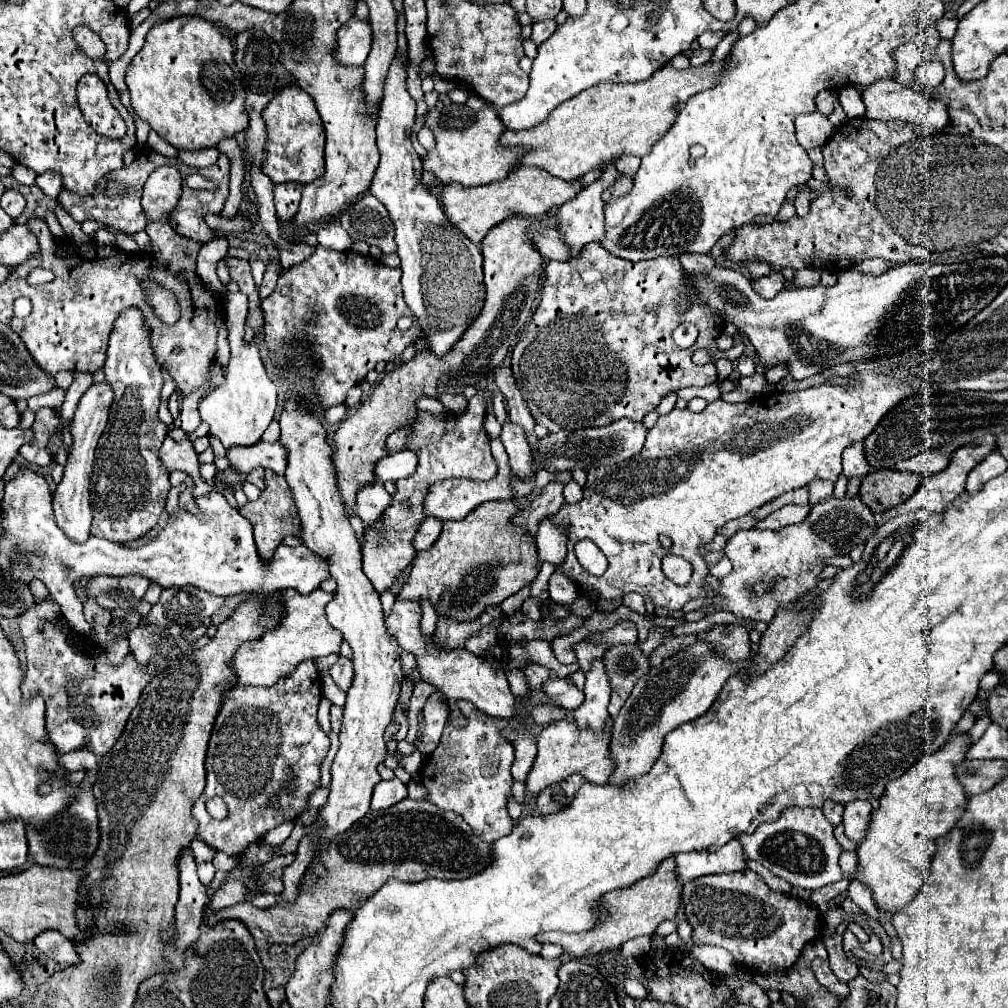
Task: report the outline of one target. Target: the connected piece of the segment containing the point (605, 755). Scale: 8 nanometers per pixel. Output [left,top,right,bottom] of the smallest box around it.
[526,717,614,795]

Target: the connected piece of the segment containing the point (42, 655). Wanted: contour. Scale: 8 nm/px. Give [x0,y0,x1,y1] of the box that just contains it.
[18,601,162,755]

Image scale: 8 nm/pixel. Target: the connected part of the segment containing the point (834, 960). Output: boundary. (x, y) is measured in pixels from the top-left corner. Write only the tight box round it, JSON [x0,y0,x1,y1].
[824,935,858,983]

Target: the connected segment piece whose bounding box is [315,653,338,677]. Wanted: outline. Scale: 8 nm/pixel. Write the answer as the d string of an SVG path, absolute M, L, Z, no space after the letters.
M335 653L318 658L315 661L315 665L320 677L323 677L323 675L325 675L325 673L330 669L330 667L334 663L336 663L337 660L338 660L338 655Z

